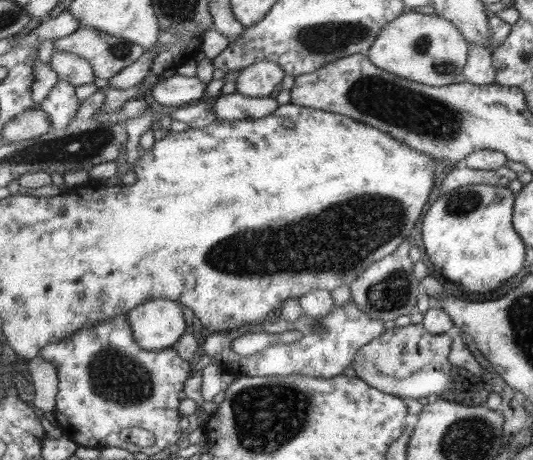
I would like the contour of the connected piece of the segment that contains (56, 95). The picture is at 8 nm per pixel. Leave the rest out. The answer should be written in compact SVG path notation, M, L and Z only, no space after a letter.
M59 81L42 100L40 109L47 113L53 129L62 130L67 129L68 125L75 121L80 103L74 85L67 83L67 81Z

